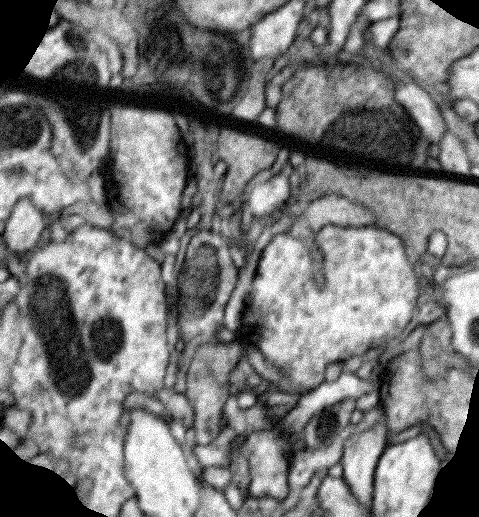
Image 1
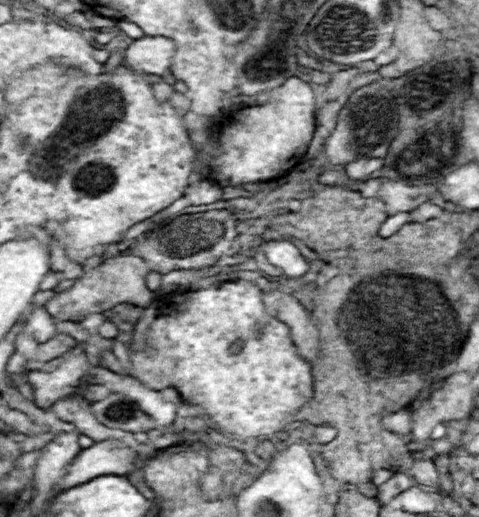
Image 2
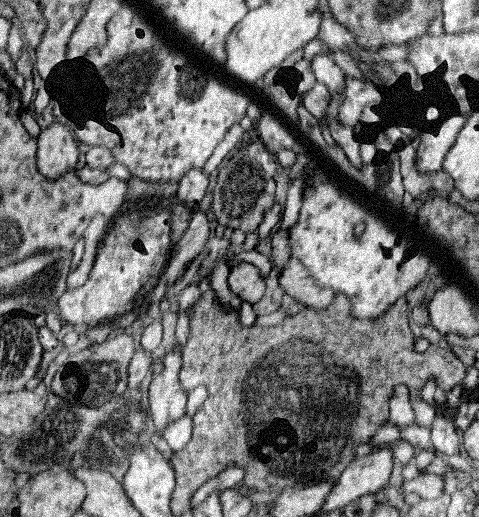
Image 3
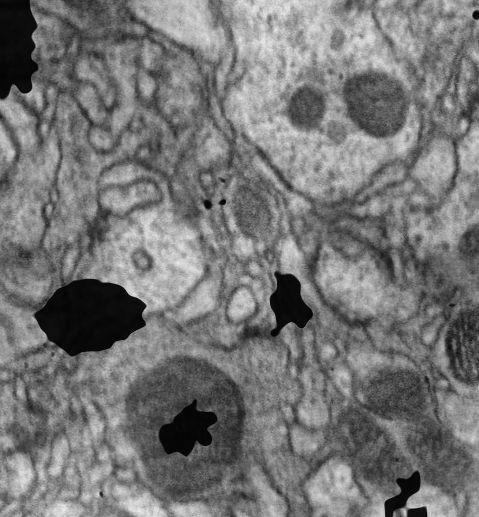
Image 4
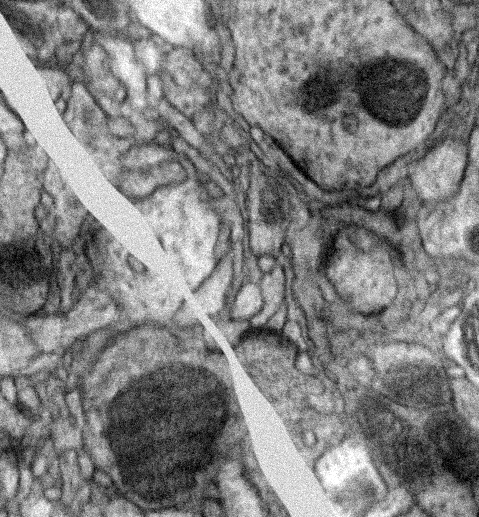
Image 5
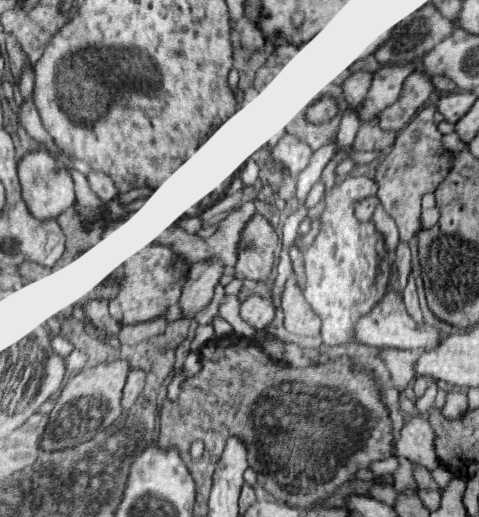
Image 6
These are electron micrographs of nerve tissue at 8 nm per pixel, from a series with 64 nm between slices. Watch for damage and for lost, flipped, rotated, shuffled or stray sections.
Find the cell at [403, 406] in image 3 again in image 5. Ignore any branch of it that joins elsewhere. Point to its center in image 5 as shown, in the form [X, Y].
[72, 398]

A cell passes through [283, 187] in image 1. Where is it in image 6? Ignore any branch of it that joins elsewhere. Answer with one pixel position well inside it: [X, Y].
[258, 309]

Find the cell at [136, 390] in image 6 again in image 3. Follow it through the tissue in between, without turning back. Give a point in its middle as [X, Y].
[142, 363]

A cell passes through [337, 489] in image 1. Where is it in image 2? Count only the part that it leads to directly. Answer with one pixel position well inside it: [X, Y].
[51, 466]

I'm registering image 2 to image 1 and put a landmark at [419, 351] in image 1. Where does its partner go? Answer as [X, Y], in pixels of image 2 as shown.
[220, 463]

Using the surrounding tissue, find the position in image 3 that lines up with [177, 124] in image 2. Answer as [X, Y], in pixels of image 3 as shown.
[125, 166]

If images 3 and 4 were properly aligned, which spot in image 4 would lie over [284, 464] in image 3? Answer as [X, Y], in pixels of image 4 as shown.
[205, 476]

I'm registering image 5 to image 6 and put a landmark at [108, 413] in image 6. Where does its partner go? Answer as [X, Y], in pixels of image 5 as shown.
[392, 390]

